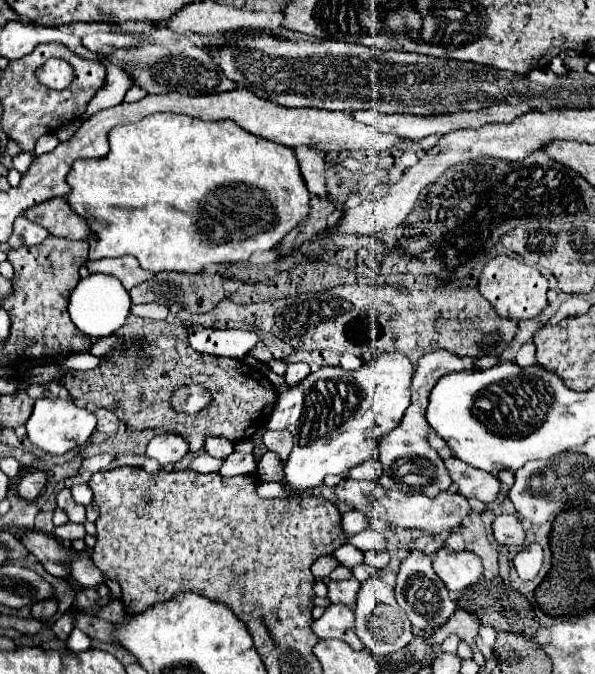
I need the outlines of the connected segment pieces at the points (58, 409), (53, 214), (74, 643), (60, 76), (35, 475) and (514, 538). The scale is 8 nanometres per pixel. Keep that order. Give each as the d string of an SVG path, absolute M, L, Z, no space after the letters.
M39 398L35 400L33 414L25 426L27 426L27 438L31 440L33 446L41 448L47 454L65 454L73 450L77 444L85 444L93 434L95 424L97 424L97 418L85 408L77 408L73 400Z
M51 198L43 204L37 204L29 208L23 216L31 222L41 224L45 230L49 230L51 236L63 236L69 240L85 240L89 236L85 220L69 210L65 198Z
M73 628L73 632L69 634L69 638L67 638L65 644L67 644L67 648L71 652L79 654L79 652L85 652L85 650L91 648L91 638L87 634L83 634L79 628Z
M57 58L45 62L45 66L41 66L41 70L37 72L37 80L53 90L63 90L65 86L69 86L71 78L73 78L71 66L65 60L57 60Z
M25 472L17 482L17 493L25 500L34 500L45 482L47 482L45 472Z
M501 514L493 520L493 536L499 544L503 546L523 546L525 542L525 530L519 522L517 516L511 516L511 514Z

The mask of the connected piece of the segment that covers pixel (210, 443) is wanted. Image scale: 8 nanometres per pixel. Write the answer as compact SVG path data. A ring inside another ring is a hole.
M209 436L205 438L203 442L203 448L209 456L215 456L215 458L223 458L223 456L229 456L233 452L233 444L227 440L227 438L219 438L219 436Z

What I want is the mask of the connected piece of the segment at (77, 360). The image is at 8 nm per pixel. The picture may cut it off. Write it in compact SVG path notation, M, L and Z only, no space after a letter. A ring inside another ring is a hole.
M71 354L63 362L63 370L93 370L95 366L101 366L105 360L103 356L93 356L93 354Z

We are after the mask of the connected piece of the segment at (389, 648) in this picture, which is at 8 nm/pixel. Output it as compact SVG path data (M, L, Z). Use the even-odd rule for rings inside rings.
M375 574L367 582L361 584L361 590L359 590L357 602L355 602L355 614L357 614L357 622L355 622L357 636L379 658L383 658L383 656L407 646L411 642L411 638L413 638L411 622L405 616L405 610L393 598L393 588L383 584Z

